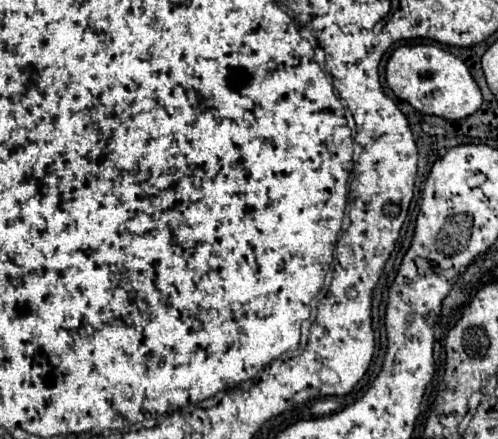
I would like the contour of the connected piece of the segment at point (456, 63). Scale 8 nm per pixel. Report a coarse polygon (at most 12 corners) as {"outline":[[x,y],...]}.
{"outline":[[434,44],[396,48],[386,82],[422,114],[482,106],[466,64]]}

